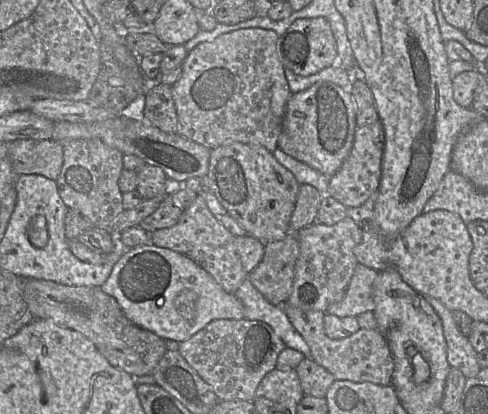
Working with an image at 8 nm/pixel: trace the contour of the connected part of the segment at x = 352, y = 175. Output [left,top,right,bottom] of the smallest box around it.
[329,78,385,208]

